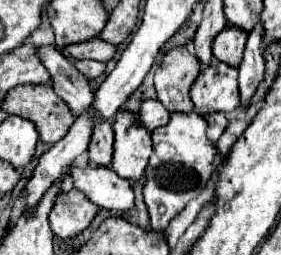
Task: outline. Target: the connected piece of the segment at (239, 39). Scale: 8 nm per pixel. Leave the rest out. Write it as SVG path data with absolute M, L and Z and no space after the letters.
M231 25L225 27L225 31L213 41L215 59L219 59L231 67L239 67L239 63L243 61L245 41L247 41L245 31L239 31L237 27L231 27Z

